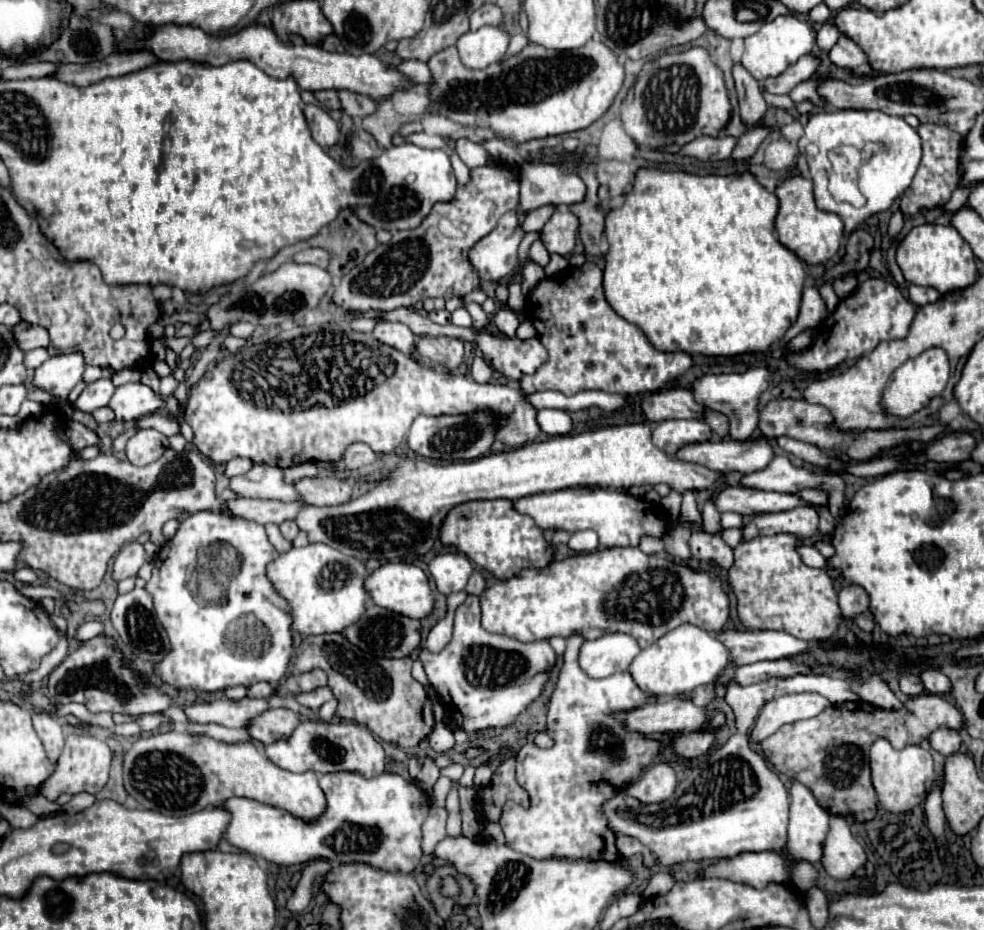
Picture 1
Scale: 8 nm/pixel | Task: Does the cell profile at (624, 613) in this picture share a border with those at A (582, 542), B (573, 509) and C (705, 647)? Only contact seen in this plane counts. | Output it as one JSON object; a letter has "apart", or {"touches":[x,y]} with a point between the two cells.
{"A":{"touches":[586,552]},"B":{"touches":[618,546]},"C":{"touches":[677,627]}}

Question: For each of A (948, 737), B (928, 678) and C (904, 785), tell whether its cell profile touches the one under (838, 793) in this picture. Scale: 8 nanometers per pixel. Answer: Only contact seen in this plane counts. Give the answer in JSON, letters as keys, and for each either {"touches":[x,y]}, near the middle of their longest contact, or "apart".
{"A":{"touches":[942,727]},"B":{"touches":[936,694]},"C":{"touches":[870,766]}}

